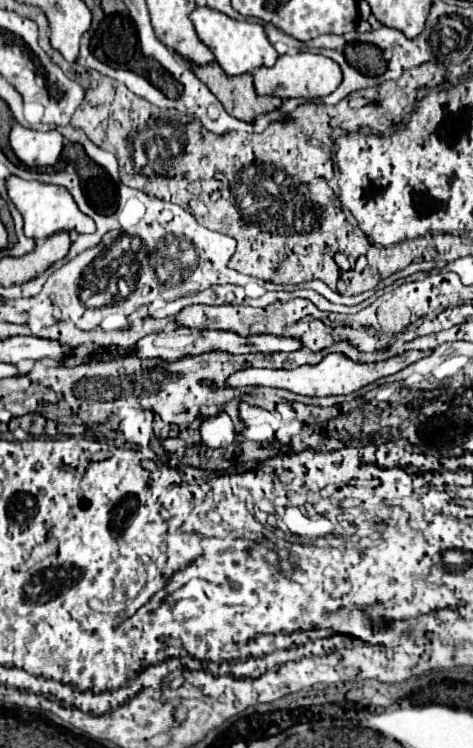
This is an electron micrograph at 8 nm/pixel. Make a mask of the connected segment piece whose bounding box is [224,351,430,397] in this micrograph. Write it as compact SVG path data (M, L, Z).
M406 351L402 355L396 355L396 357L378 361L378 363L358 363L358 361L348 359L344 353L328 353L320 363L302 365L302 367L296 367L296 369L254 369L254 367L248 367L248 369L242 369L242 371L236 371L234 375L230 375L224 385L226 387L268 385L268 387L280 387L280 389L288 389L288 391L294 391L294 393L300 393L300 395L314 395L314 397L346 395L346 393L352 393L352 391L356 391L356 389L360 389L364 385L374 383L376 379L392 375L392 373L404 369L406 365L426 357L426 355L430 355L430 353Z

